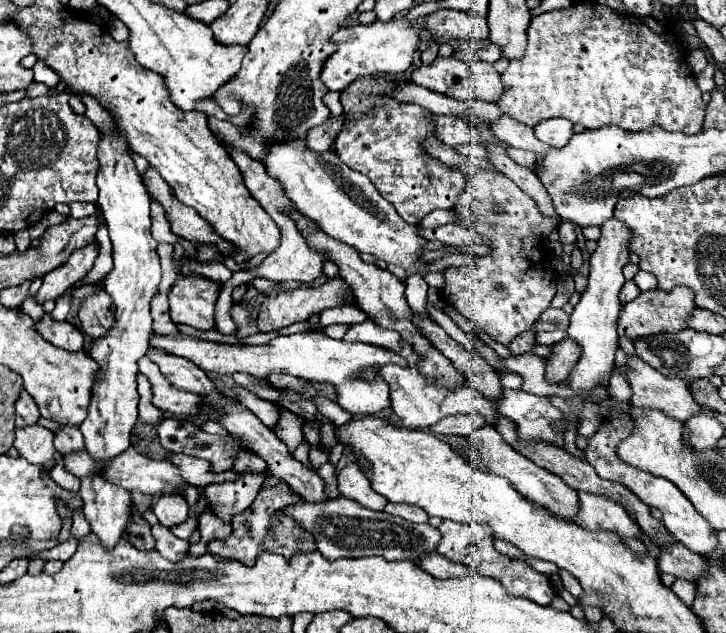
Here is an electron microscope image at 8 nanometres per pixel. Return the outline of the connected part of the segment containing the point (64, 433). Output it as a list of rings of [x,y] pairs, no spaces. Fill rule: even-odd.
[[[61,426],[57,432],[55,432],[55,438],[53,438],[53,444],[55,444],[55,450],[59,454],[69,454],[77,448],[83,448],[83,436],[81,436],[81,430],[77,426]]]

